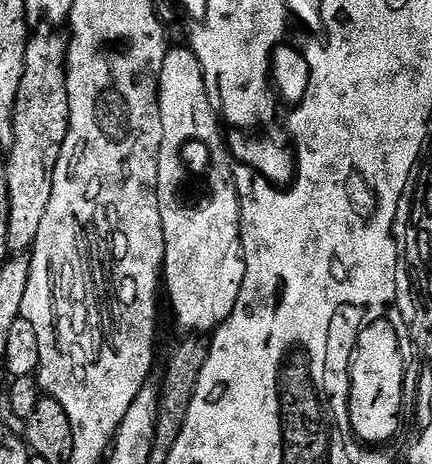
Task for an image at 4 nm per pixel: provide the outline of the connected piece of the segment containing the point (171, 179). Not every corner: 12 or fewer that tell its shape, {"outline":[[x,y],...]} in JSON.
{"outline":[[193,49],[158,80],[164,293],[213,334],[246,274],[242,202]]}

